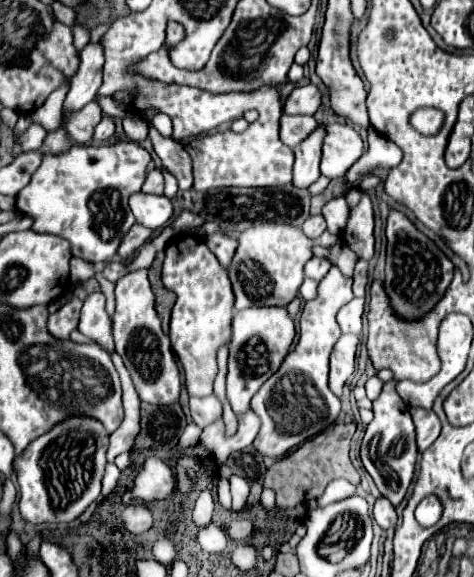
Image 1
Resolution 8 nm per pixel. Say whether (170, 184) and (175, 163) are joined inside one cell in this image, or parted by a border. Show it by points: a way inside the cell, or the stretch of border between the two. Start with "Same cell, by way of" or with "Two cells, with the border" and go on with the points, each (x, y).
Two cells, with the border (163, 167), (167, 168), (177, 179), (178, 191)

